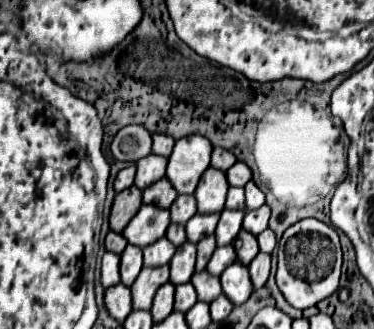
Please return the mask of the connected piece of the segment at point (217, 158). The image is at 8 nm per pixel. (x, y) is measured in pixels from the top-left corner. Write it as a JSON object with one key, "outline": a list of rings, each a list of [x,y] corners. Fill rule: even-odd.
{"outline":[[[215,147],[213,149],[213,155],[211,155],[211,167],[215,169],[221,169],[221,171],[227,171],[231,165],[235,165],[235,155],[227,149],[221,149],[221,147]]]}

